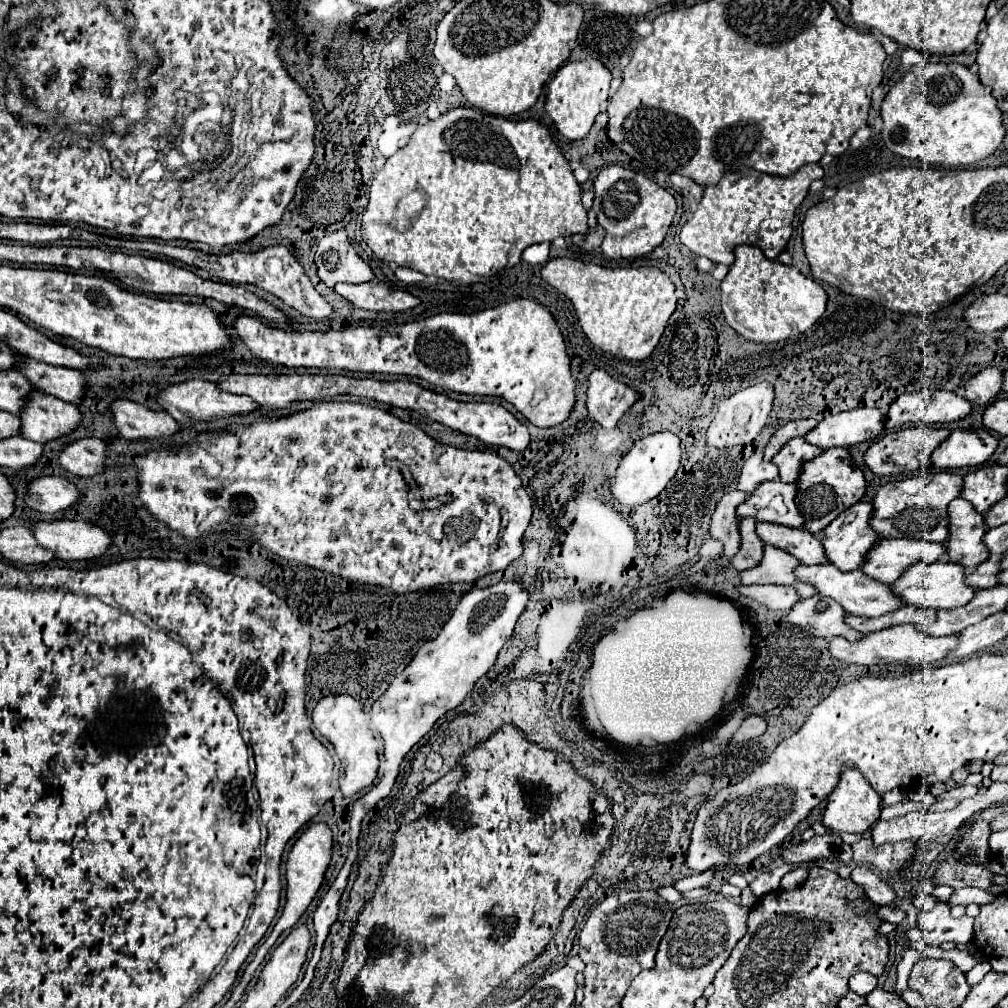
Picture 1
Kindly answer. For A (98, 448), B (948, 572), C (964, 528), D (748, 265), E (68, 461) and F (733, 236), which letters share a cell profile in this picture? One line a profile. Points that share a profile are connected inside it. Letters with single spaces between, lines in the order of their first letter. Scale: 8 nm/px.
A E
B
C
D
F

